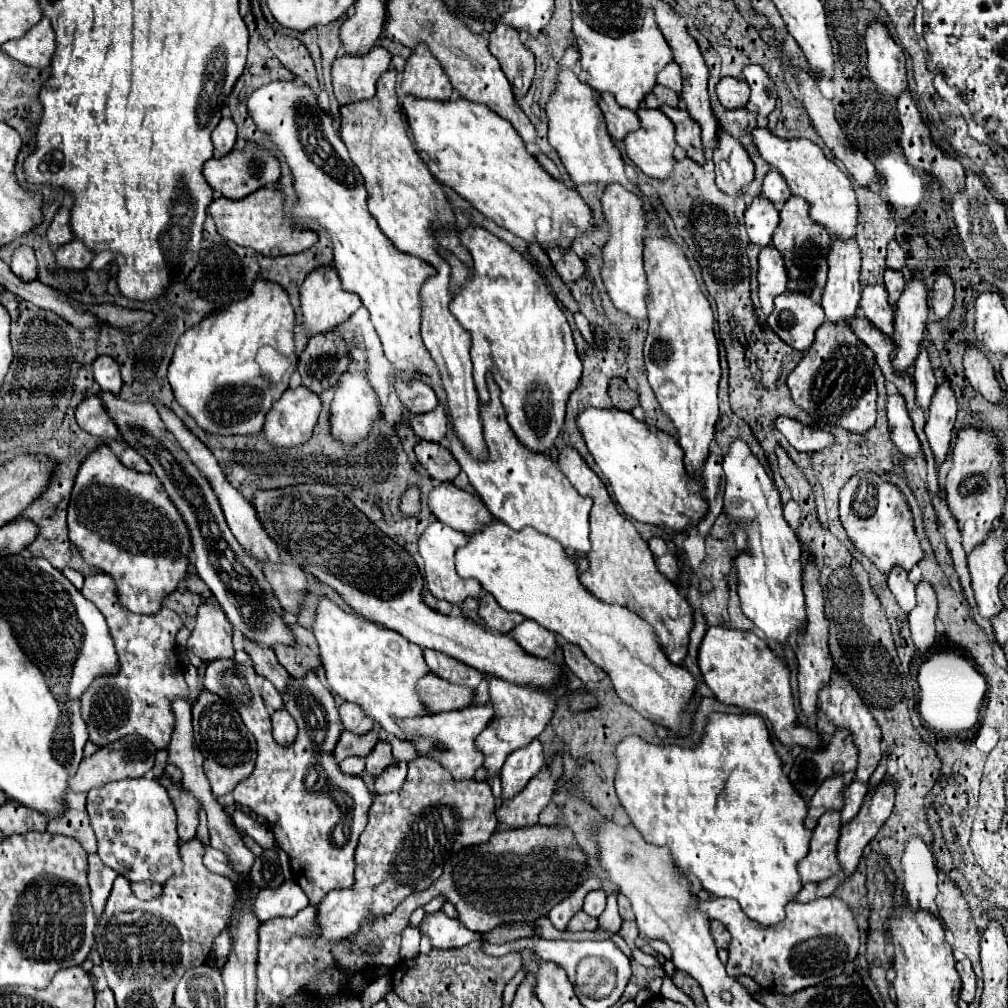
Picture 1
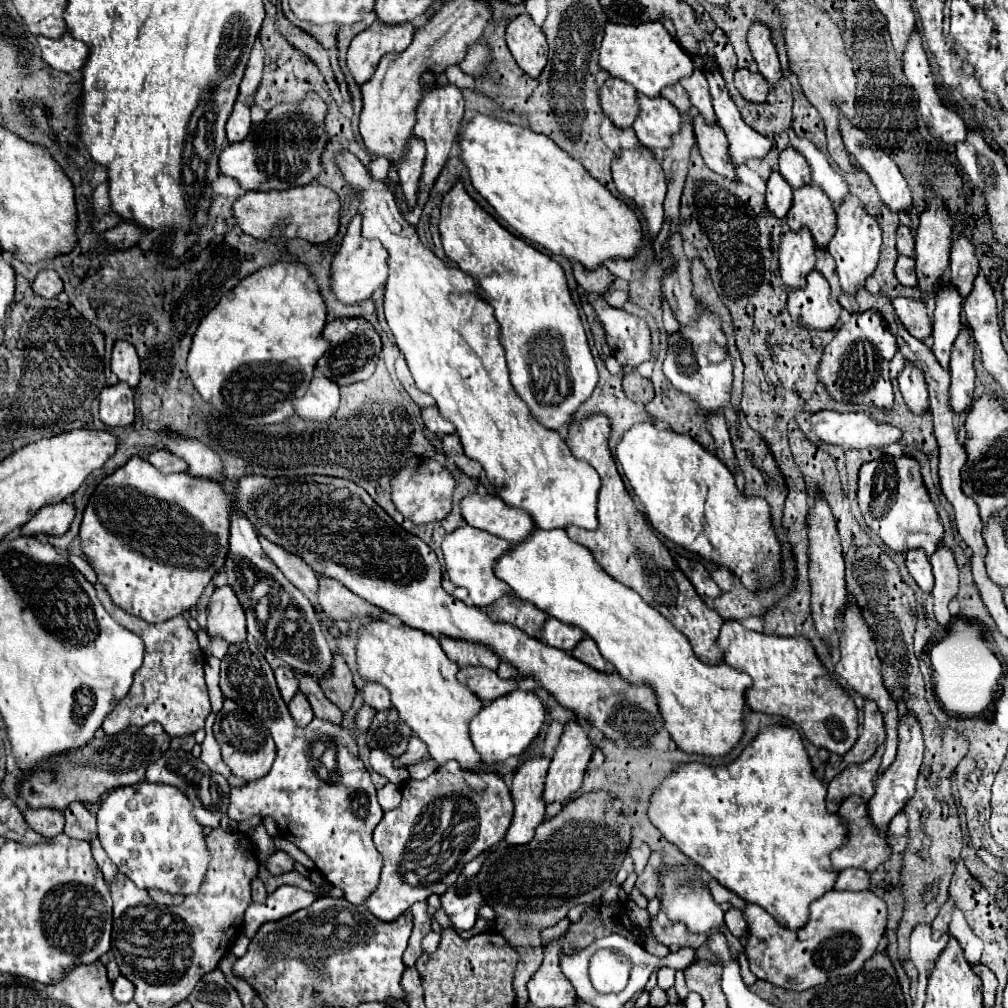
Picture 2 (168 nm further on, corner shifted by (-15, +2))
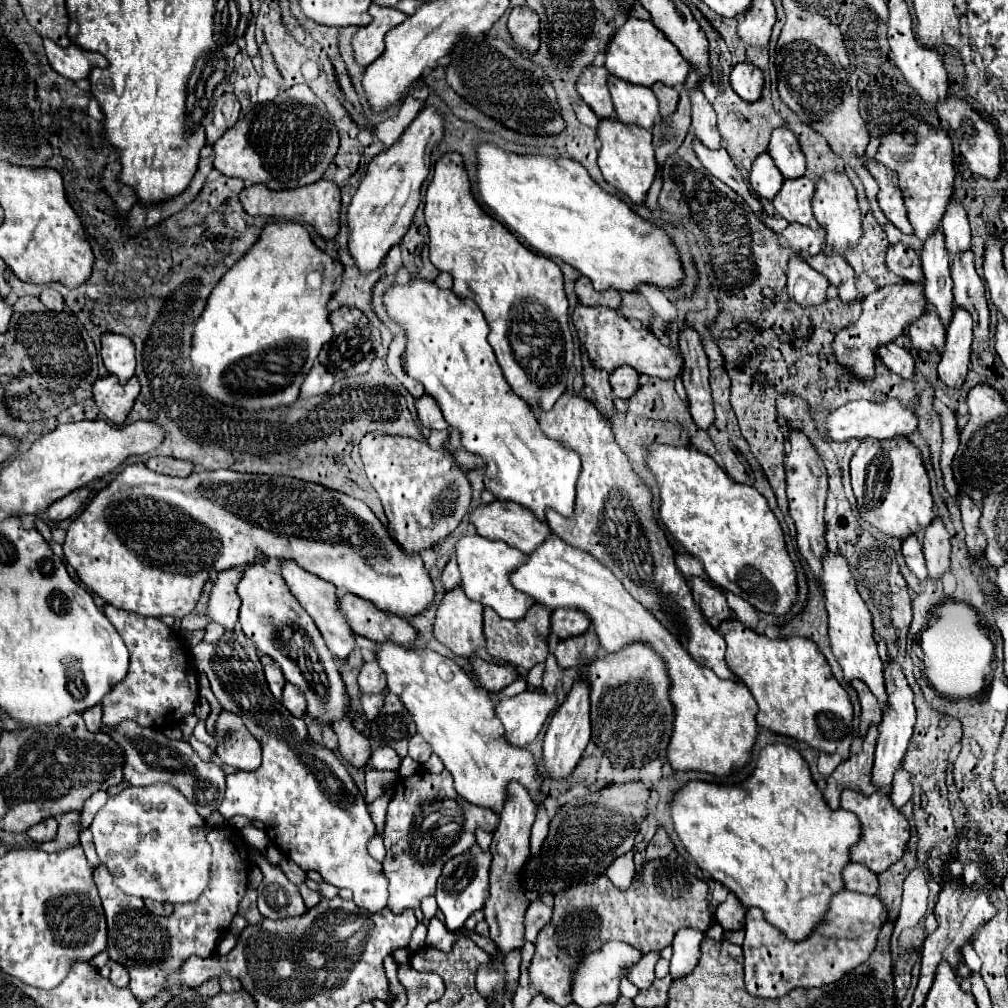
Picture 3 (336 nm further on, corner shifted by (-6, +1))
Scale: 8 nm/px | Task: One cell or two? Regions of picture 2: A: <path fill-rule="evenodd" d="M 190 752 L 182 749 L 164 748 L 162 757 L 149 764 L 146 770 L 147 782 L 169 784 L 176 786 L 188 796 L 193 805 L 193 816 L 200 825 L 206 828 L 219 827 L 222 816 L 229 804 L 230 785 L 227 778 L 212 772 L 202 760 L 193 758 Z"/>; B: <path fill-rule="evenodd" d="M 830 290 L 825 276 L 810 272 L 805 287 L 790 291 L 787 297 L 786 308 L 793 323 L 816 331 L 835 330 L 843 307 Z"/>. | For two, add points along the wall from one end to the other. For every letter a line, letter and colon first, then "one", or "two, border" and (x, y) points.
A: one
B: one

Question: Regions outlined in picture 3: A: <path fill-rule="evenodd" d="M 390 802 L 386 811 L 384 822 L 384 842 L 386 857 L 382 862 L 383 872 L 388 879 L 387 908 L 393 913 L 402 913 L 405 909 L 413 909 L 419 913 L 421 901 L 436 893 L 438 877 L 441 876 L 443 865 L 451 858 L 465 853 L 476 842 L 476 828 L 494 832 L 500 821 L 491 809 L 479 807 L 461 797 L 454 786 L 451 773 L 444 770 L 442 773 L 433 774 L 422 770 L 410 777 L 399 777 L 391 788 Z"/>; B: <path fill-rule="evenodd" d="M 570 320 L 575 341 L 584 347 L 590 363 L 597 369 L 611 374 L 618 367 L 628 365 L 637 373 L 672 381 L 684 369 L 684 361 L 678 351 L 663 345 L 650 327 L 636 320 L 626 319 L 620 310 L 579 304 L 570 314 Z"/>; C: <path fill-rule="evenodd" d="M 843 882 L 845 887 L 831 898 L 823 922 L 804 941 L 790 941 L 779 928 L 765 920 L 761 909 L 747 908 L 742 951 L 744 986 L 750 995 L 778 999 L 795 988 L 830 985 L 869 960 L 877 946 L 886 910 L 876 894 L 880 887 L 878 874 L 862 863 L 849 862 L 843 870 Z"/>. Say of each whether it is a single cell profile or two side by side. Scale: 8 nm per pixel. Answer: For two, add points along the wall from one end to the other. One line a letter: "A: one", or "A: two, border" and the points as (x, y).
A: one
B: one
C: two, border (843, 888), (859, 892), (875, 894)

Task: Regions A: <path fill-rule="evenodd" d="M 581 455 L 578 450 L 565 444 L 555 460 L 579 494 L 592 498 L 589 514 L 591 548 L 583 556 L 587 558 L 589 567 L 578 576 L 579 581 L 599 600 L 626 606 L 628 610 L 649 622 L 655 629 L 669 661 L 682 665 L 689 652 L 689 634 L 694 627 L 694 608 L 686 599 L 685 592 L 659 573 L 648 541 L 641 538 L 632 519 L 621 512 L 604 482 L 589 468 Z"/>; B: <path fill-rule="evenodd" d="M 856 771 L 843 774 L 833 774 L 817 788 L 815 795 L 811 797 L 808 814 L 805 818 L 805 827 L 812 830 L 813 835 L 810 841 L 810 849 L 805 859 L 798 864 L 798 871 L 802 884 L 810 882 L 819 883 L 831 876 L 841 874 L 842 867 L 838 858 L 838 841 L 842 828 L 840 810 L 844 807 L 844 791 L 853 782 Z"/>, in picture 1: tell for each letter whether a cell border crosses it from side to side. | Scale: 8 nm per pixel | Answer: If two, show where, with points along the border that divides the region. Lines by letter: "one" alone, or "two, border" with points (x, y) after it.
A: one
B: two, border (839, 811), (832, 808), (829, 809), (816, 822), (812, 830)

